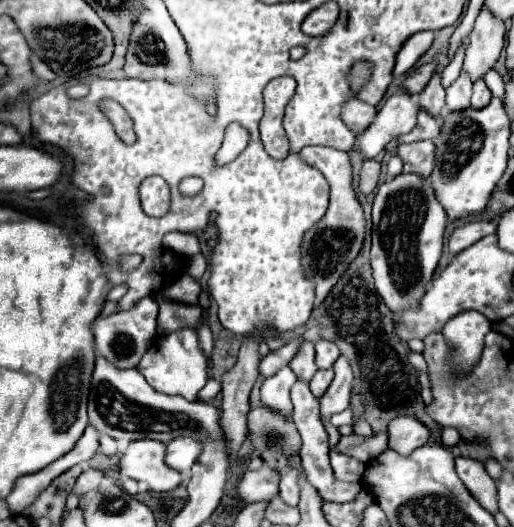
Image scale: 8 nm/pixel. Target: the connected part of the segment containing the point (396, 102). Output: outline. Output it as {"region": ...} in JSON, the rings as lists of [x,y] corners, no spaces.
{"region":[[[398,90],[392,94],[376,112],[374,126],[358,134],[358,152],[362,160],[376,158],[388,142],[396,140],[400,134],[410,132],[416,126],[418,106],[412,102],[412,96]]]}

